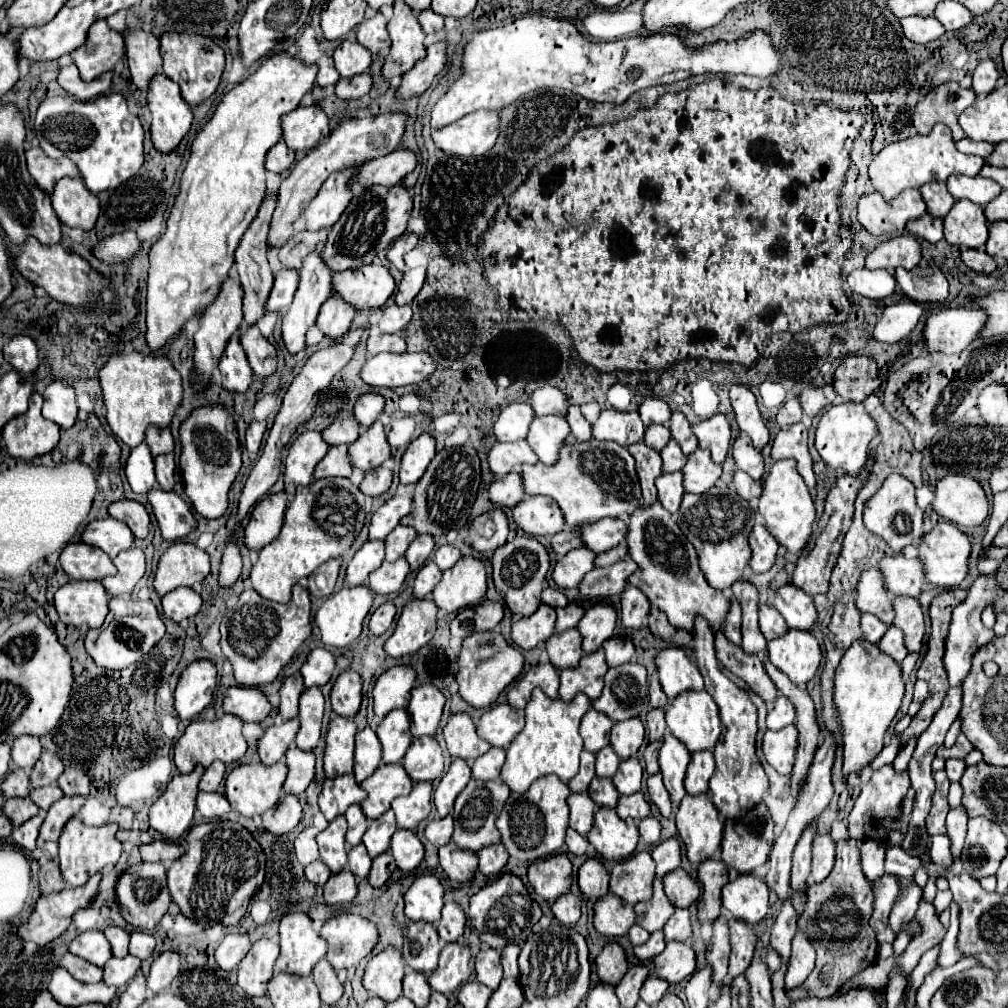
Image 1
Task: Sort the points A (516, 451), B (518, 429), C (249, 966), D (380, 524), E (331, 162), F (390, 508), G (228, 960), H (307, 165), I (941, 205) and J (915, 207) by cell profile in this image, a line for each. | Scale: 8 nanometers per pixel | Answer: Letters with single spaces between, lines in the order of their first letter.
A
B
C
D F
E H
G
I
J

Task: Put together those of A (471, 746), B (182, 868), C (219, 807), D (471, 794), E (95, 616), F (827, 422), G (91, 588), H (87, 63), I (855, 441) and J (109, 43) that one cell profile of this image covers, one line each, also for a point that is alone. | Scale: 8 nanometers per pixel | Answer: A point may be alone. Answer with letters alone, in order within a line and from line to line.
A
B
C
D
E G
F I
H J

